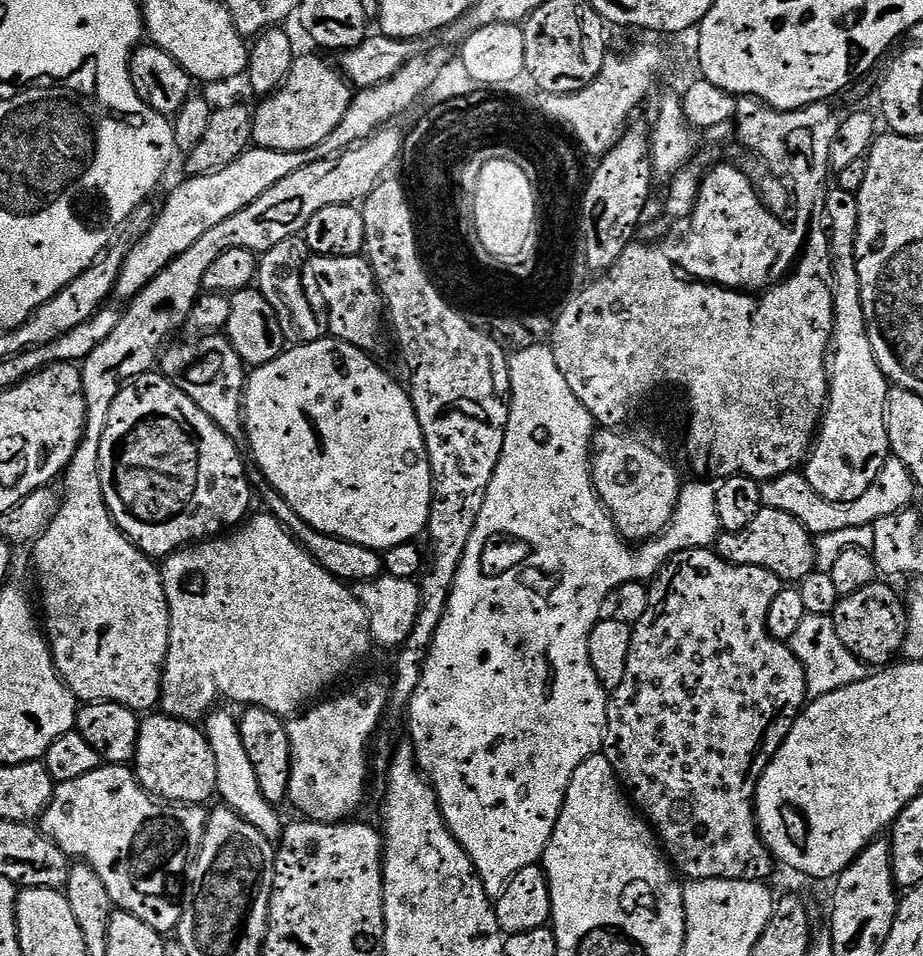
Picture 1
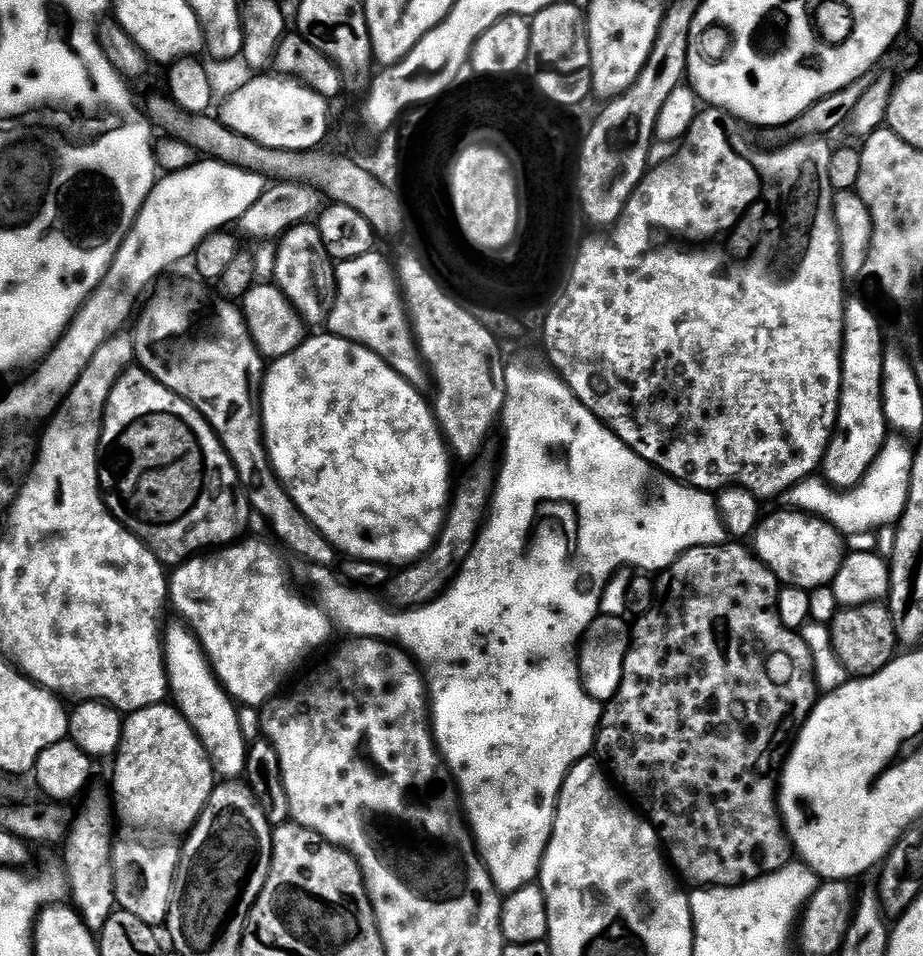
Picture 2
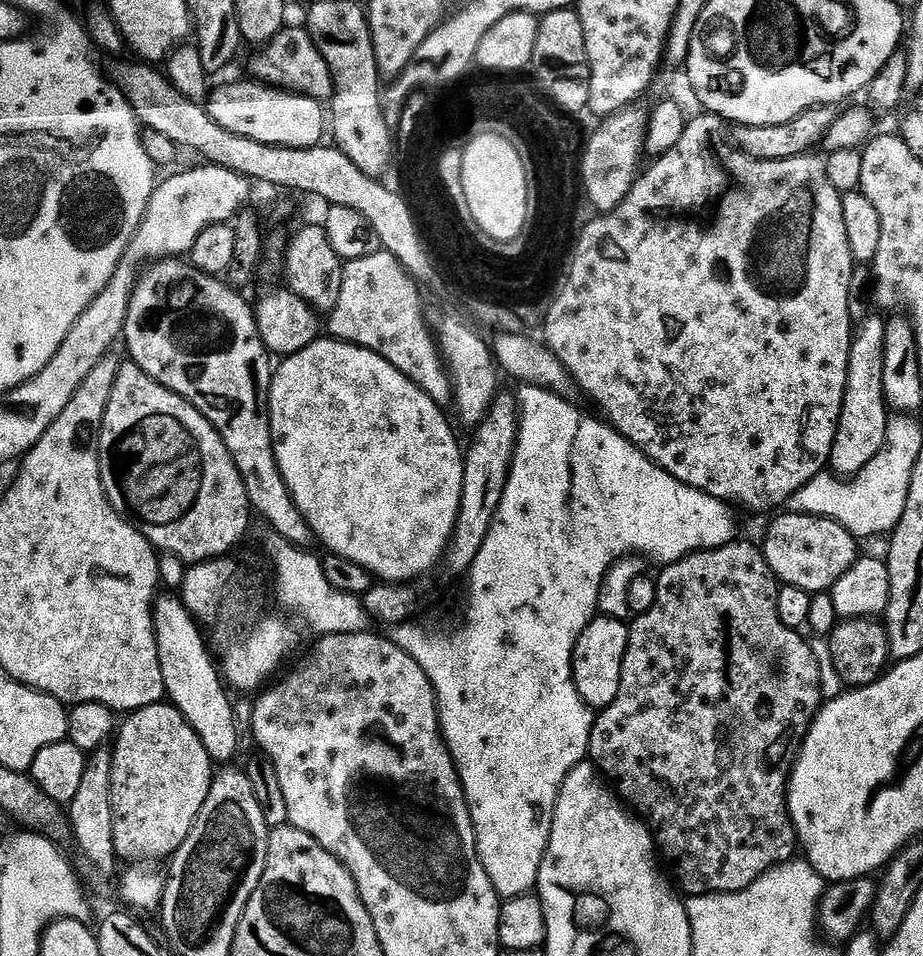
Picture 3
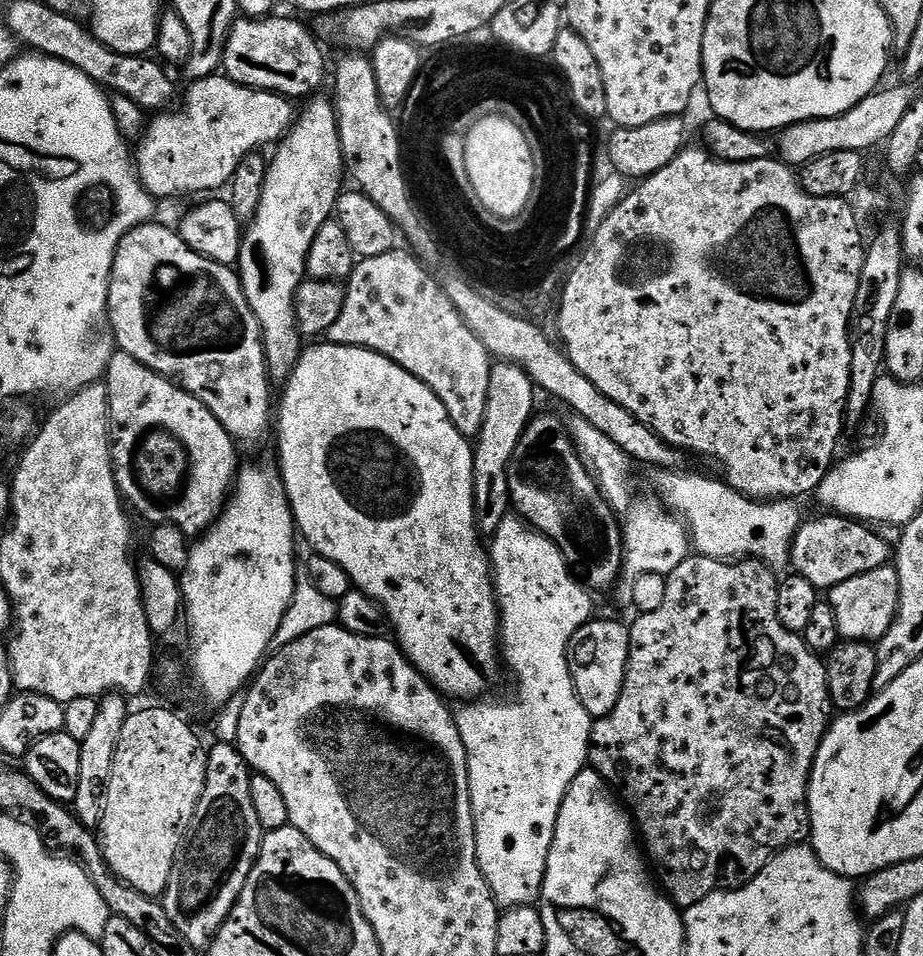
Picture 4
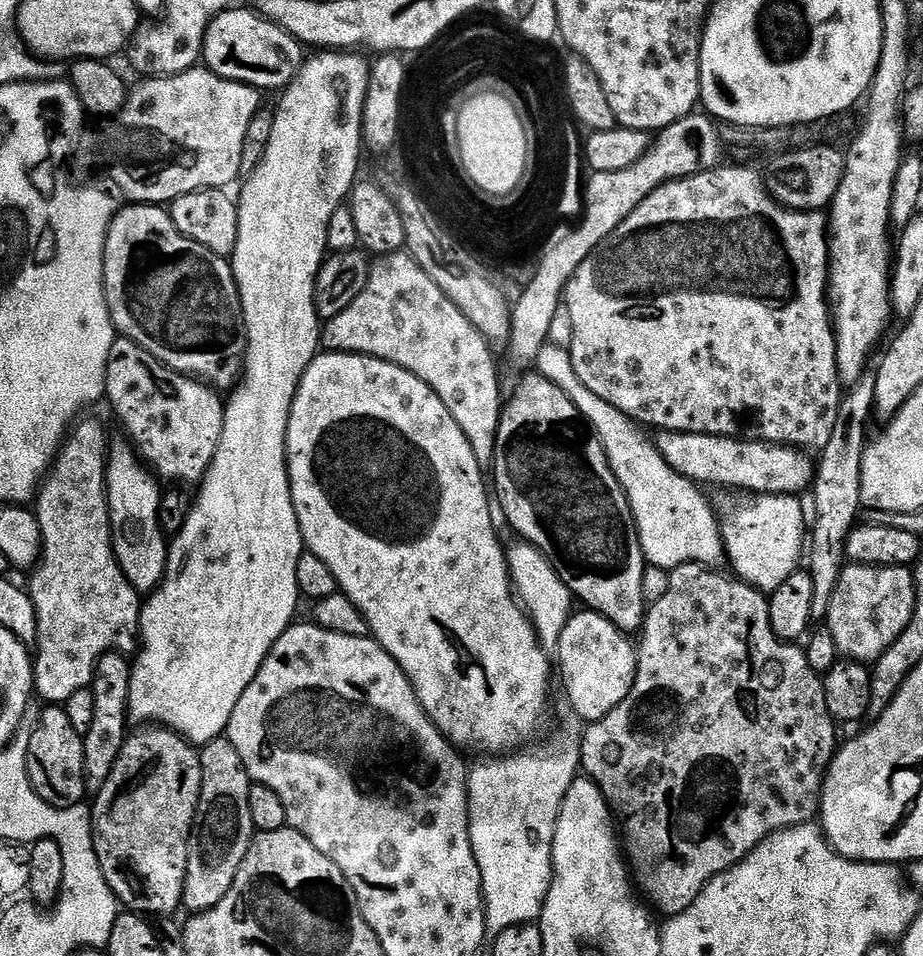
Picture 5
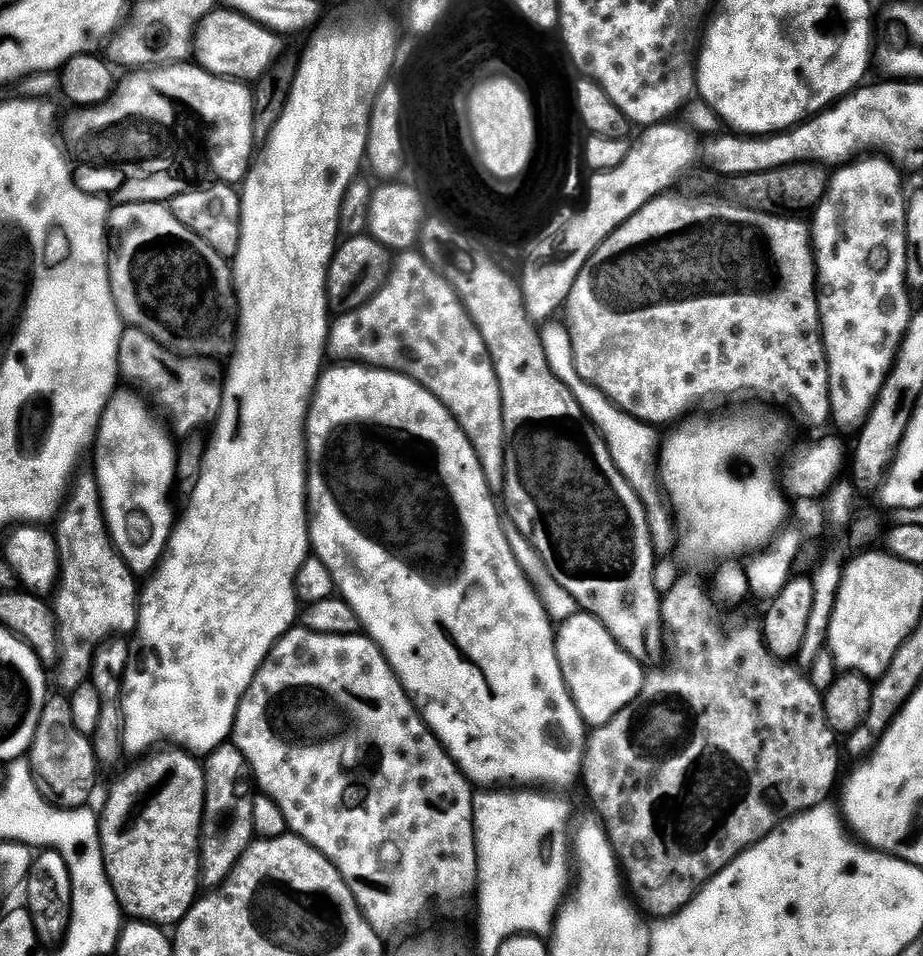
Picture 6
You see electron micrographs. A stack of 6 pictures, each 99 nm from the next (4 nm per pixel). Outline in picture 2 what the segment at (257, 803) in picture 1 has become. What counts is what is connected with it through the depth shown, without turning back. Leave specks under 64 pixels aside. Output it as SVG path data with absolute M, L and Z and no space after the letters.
M183 623L167 625L166 631L162 636L164 646L164 666L168 670L168 686L171 695L176 695L174 699L175 707L179 708L180 713L190 722L194 734L202 742L206 754L212 760L212 771L224 782L236 782L243 777L246 758L248 757L249 741L244 740L244 728L240 725L240 716L236 713L238 709L237 701L233 700L225 690L223 684L216 679L216 674L212 670L212 665L208 663L208 657L204 654L204 647L200 641Z

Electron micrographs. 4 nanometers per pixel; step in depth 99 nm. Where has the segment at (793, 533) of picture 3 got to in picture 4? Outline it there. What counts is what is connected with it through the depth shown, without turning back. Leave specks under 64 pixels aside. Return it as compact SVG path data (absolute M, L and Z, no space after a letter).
M824 514L817 520L805 519L792 540L790 564L795 575L806 578L817 590L831 590L858 574L889 567L894 548L879 536L875 527L839 514Z

